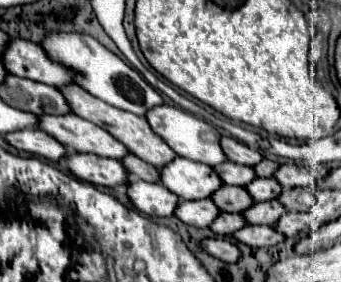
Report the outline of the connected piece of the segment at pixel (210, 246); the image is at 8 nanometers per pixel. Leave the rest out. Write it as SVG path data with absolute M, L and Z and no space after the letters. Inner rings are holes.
M221 237L205 239L201 245L203 245L203 249L207 253L211 253L213 257L217 257L217 259L221 259L225 263L237 263L237 259L241 257L241 251L237 249L237 245L227 241L227 239L221 239Z

